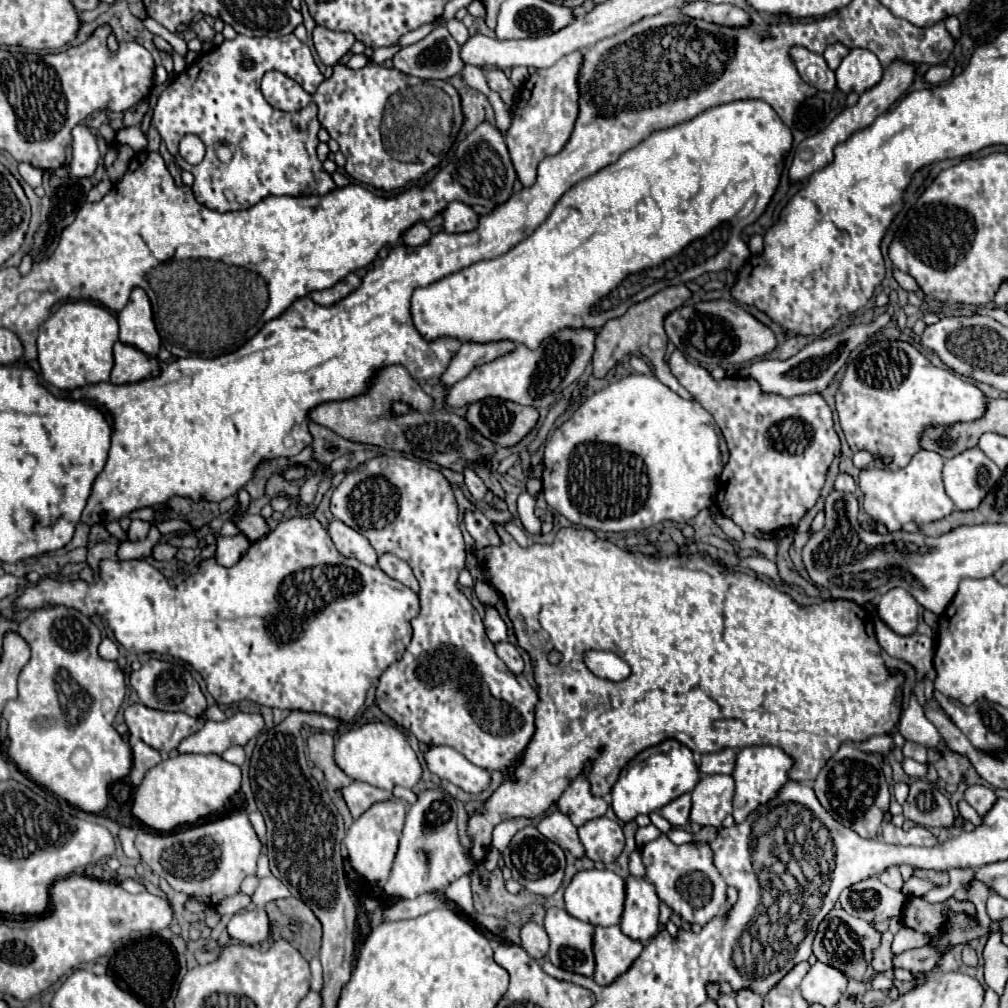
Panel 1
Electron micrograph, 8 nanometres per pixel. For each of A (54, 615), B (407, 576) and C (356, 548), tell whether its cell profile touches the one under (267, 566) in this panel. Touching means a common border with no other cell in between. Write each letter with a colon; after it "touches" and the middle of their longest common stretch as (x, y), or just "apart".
A: touches (66, 607)
B: touches (396, 580)
C: touches (345, 555)

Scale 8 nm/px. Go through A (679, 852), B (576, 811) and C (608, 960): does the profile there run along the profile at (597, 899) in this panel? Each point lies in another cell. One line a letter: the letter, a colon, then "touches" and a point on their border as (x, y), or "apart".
A: apart
B: apart
C: touches (606, 926)

